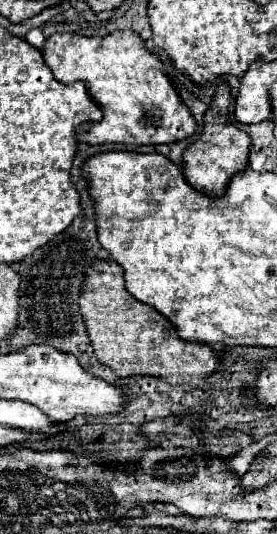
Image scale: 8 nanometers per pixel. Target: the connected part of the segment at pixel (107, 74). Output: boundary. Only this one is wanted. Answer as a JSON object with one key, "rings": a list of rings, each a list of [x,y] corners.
{"rings":[[[115,31],[105,37],[81,37],[73,33],[55,33],[47,39],[45,47],[41,49],[45,63],[51,67],[53,75],[61,83],[83,81],[89,89],[91,97],[103,111],[103,119],[99,123],[85,123],[77,129],[77,139],[89,145],[101,143],[129,143],[129,145],[159,145],[159,143],[175,143],[187,139],[195,133],[197,123],[193,113],[183,105],[175,89],[171,87],[169,79],[163,73],[163,63],[157,55],[149,53],[133,31]]]}

